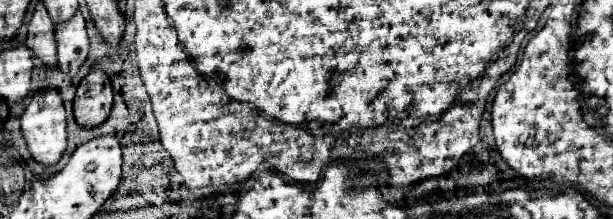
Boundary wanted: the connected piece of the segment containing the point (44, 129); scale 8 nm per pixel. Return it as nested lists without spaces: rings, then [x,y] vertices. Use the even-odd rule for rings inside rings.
[[[43,90],[31,98],[25,114],[21,116],[21,132],[31,152],[31,158],[45,166],[55,166],[67,150],[67,124],[65,124],[65,106],[57,90]]]

